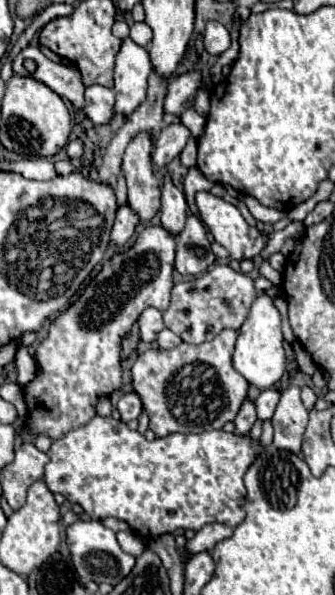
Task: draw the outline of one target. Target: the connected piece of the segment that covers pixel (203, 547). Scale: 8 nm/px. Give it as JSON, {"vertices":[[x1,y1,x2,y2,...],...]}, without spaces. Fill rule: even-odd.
{"vertices":[[210,523,210,525,202,527,202,529,194,535,194,539,188,541,184,553,194,555,194,553,198,553,198,551,212,551,214,545,216,545,218,541,228,539,232,533,234,533,234,529,228,527,228,525,222,525,222,523]]}

